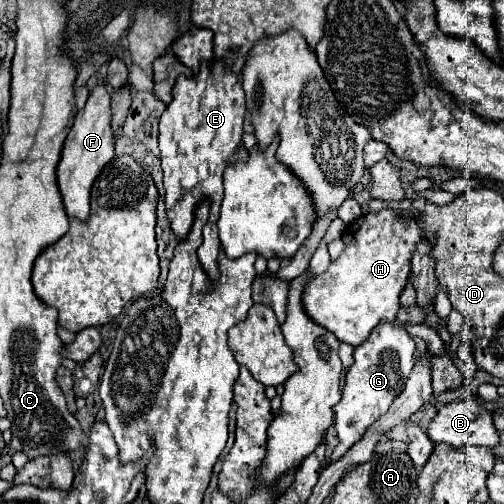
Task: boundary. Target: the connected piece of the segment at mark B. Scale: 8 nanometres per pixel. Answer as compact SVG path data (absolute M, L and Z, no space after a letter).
M468 396L468 400L442 406L428 426L428 438L434 444L446 442L456 448L468 444L488 448L498 446L498 432L494 428L492 414L480 408L472 396Z

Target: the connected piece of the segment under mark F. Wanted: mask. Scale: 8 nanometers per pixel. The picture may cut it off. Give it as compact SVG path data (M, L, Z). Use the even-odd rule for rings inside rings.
M98 84L90 96L86 106L74 116L74 124L62 148L62 158L58 162L58 186L64 198L64 208L68 216L76 216L86 220L90 212L90 188L100 170L114 158L114 132L110 126L112 112L110 112L110 94L106 92L104 84Z

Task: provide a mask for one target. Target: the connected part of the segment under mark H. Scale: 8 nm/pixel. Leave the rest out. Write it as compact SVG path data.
M380 210L380 212L368 212L362 214L358 220L346 226L344 230L344 252L330 262L328 270L324 274L314 276L304 286L302 304L306 314L320 326L324 326L328 332L334 332L334 336L340 342L346 342L350 346L362 344L372 328L380 320L396 320L396 312L400 308L400 292L408 282L410 276L410 256L414 252L414 246L422 240L424 230L416 224L416 220L398 218L394 210Z

